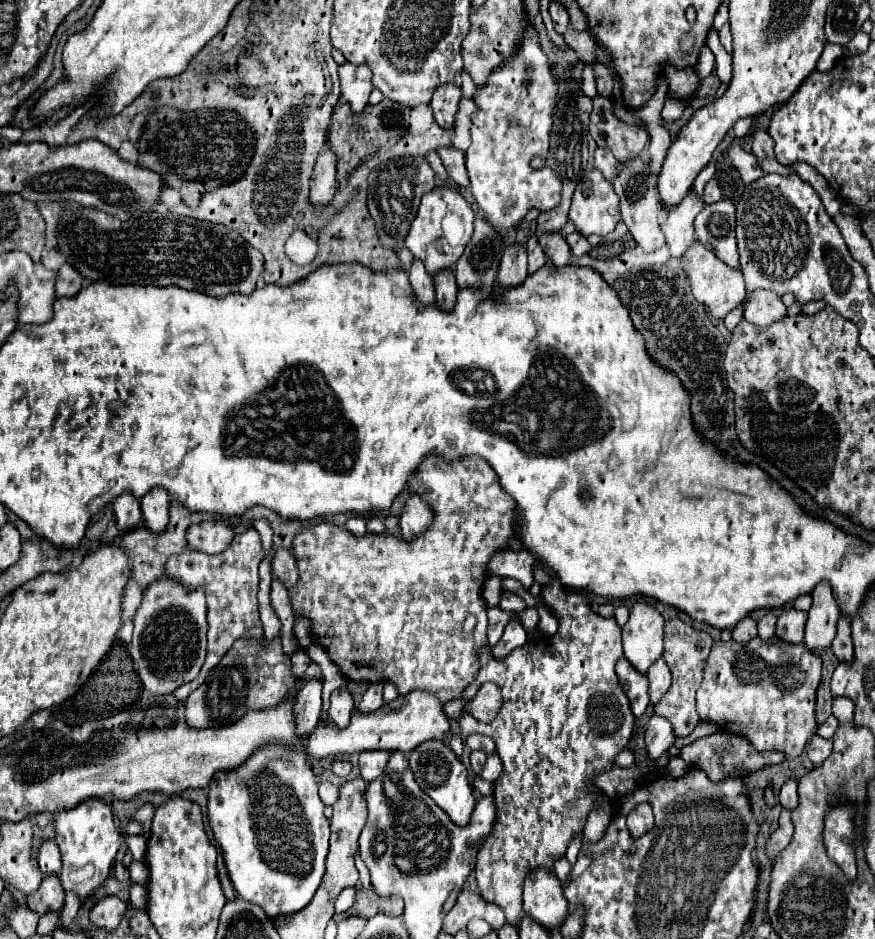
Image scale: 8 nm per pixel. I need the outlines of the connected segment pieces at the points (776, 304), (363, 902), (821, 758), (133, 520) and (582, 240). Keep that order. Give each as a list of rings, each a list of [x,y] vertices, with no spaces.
[[[754,291],[746,297],[744,319],[756,327],[768,327],[782,317],[786,317],[786,305],[772,291]]]
[[[358,885],[358,887],[356,887],[356,903],[354,903],[346,913],[334,915],[334,921],[338,923],[338,921],[342,921],[342,919],[346,919],[346,917],[352,917],[352,915],[362,917],[362,919],[370,919],[370,917],[374,917],[376,913],[386,913],[386,915],[390,913],[390,915],[400,917],[400,915],[402,915],[402,903],[400,903],[400,899],[396,899],[396,897],[392,897],[392,899],[380,899],[380,897],[372,891],[372,887],[368,887],[368,889],[362,891],[362,887]]]
[[[814,735],[810,739],[810,743],[806,745],[806,753],[808,753],[808,757],[810,757],[810,761],[814,765],[820,765],[820,763],[824,763],[830,757],[830,753],[832,753],[832,741]]]
[[[120,495],[120,499],[114,501],[114,515],[118,527],[130,529],[134,525],[142,523],[142,511],[140,511],[140,501],[132,499],[132,495]]]
[[[578,231],[566,235],[566,241],[568,241],[570,249],[572,249],[572,255],[576,255],[576,257],[578,257],[578,255],[584,255],[584,253],[590,251],[590,243],[588,243],[588,239],[586,239],[584,235],[580,235]]]

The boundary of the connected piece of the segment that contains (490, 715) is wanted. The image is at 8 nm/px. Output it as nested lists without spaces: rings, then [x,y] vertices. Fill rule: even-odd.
[[[484,685],[476,697],[472,699],[472,715],[478,721],[492,721],[500,711],[500,687],[496,685]]]

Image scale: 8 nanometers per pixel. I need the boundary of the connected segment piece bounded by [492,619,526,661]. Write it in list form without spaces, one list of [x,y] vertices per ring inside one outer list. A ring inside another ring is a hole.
[[[512,619],[512,621],[506,625],[504,635],[500,637],[500,641],[492,647],[492,657],[502,661],[512,649],[522,647],[524,643],[526,643],[526,631],[524,631],[524,627],[522,627],[516,619]]]

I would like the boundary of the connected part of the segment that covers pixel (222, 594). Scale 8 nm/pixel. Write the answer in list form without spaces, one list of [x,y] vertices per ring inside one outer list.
[[[250,527],[248,531],[234,537],[230,547],[224,553],[218,555],[206,555],[202,551],[184,551],[180,555],[172,555],[166,563],[166,575],[178,579],[186,589],[204,587],[206,599],[208,599],[208,655],[206,663],[200,669],[198,677],[182,687],[178,687],[174,693],[178,699],[188,699],[188,695],[204,683],[206,673],[228,653],[228,649],[234,645],[236,639],[248,637],[256,641],[264,641],[262,621],[258,613],[258,565],[264,559],[264,549],[258,539],[258,531]]]

